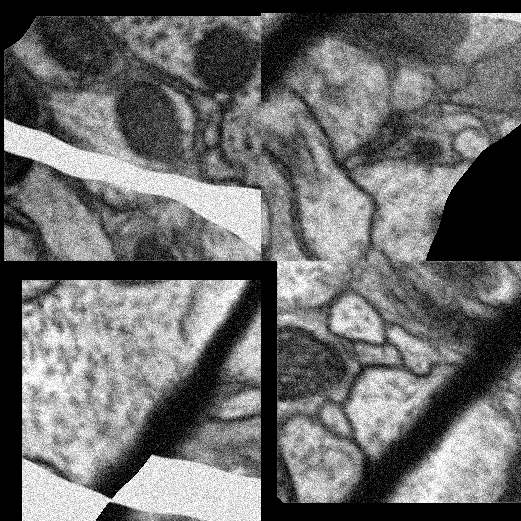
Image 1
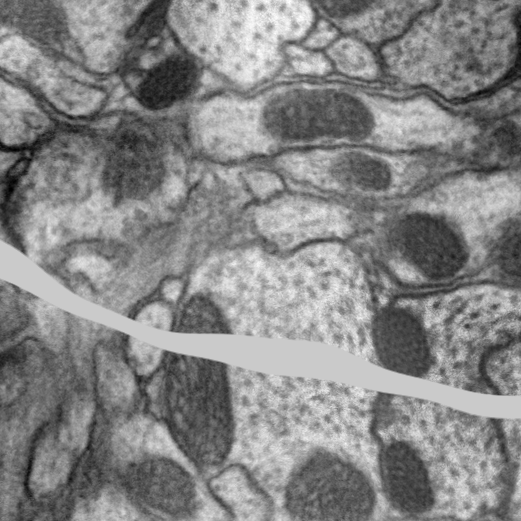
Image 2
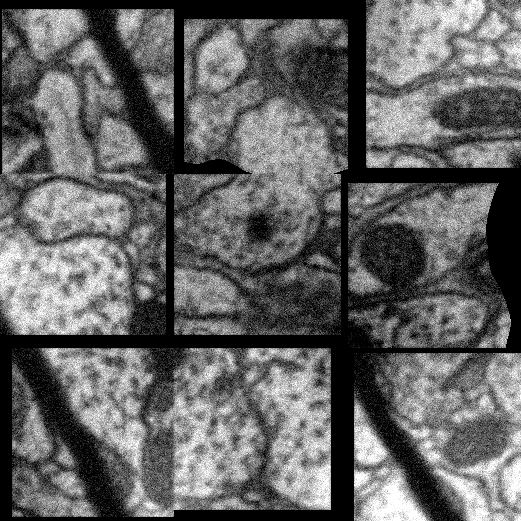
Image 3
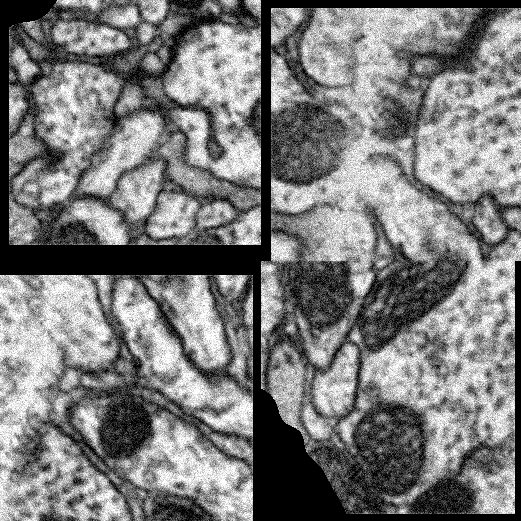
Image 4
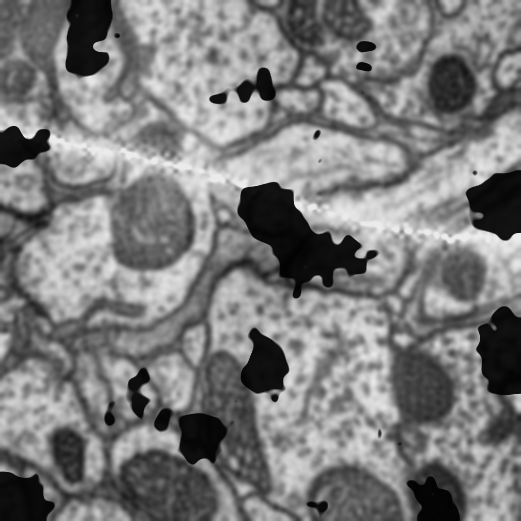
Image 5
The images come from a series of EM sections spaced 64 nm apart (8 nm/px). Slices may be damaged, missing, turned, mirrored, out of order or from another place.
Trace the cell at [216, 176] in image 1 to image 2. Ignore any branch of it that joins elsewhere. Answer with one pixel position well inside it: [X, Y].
[366, 241]

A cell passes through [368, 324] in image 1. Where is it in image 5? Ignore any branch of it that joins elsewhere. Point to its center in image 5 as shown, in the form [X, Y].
[343, 104]

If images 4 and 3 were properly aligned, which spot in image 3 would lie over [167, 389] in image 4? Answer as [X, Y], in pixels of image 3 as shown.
[392, 194]

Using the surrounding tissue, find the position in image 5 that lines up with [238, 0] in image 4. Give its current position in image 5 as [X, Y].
[16, 218]

